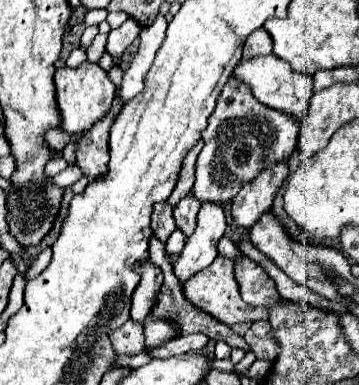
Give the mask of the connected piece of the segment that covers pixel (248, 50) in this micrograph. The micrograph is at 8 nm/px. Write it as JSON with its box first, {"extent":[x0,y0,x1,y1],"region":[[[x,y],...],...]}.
{"extent":[243,28,271,60],"region":[[[263,28],[255,30],[249,38],[247,44],[243,46],[243,60],[255,58],[255,56],[267,56],[271,54],[271,36],[267,36],[267,32]]]}

